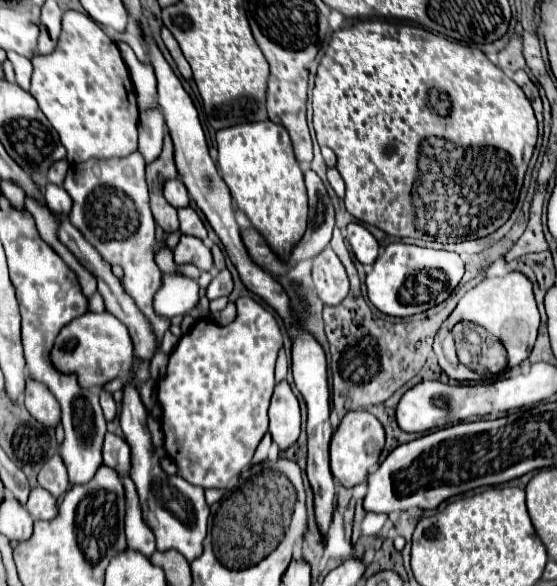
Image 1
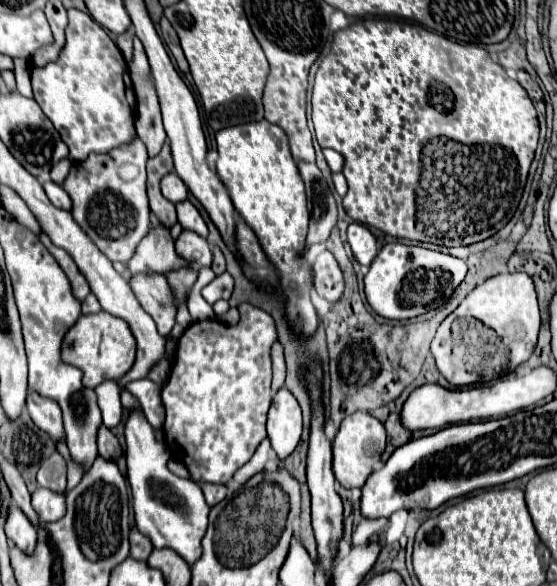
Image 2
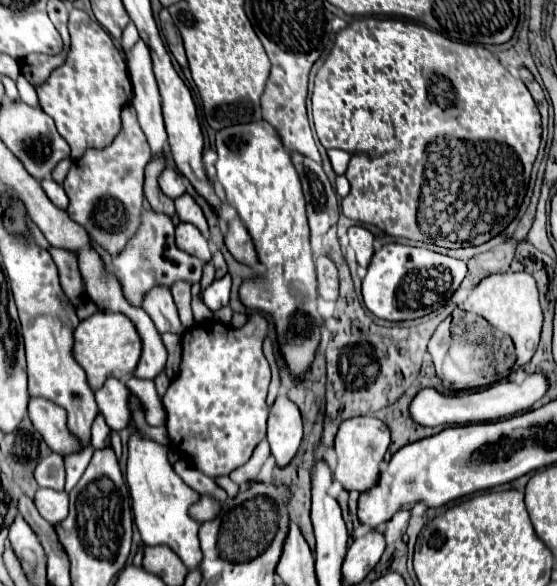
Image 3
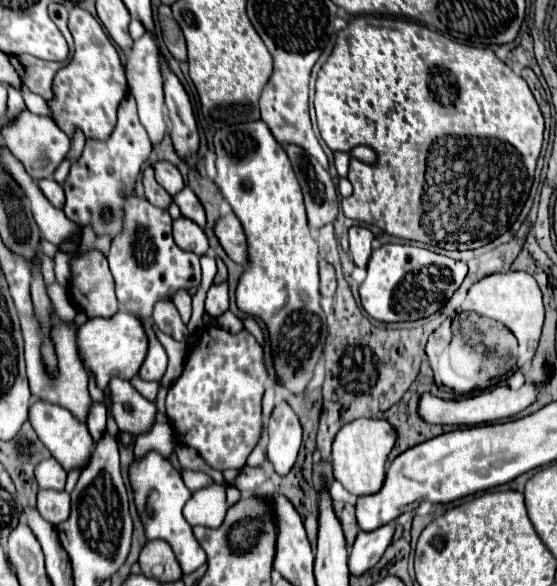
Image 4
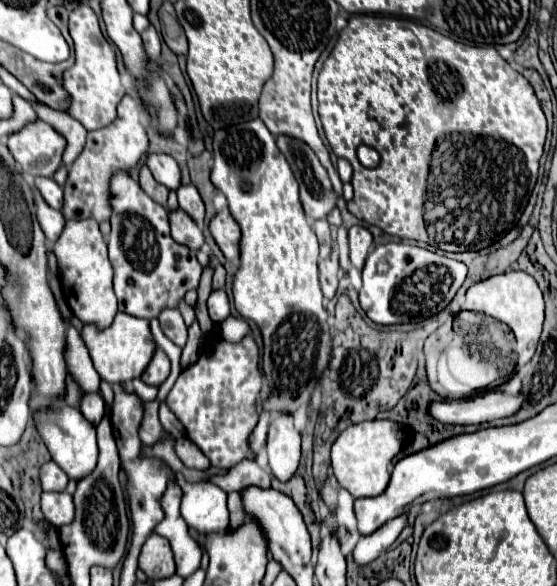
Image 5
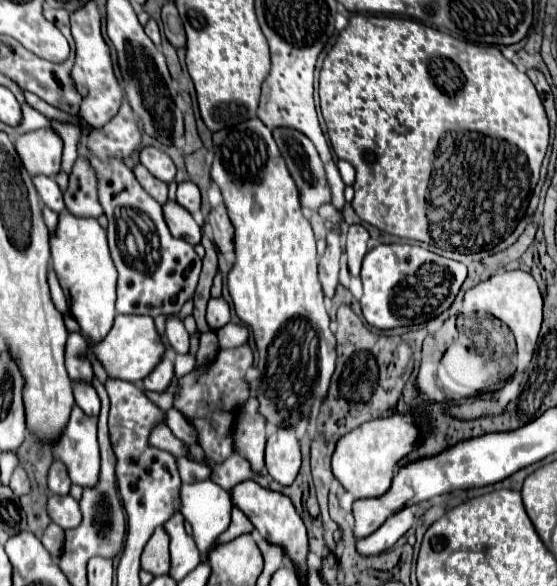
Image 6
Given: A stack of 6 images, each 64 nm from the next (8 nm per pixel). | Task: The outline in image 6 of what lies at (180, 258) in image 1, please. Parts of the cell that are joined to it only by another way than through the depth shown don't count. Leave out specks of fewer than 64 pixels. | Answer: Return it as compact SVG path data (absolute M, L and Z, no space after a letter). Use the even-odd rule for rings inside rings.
M166 202L164 206L164 218L166 218L166 224L172 232L174 238L182 238L190 244L200 244L202 240L202 230L200 226L194 222L192 214L188 214L184 208L180 208L180 204L176 202Z

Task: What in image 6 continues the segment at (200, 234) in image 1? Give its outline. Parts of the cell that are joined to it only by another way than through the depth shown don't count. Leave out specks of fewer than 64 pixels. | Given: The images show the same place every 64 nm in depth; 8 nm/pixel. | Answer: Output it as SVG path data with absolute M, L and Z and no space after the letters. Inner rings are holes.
M192 182L178 184L176 196L178 196L178 204L184 206L190 214L200 212L200 190L196 184L192 184Z

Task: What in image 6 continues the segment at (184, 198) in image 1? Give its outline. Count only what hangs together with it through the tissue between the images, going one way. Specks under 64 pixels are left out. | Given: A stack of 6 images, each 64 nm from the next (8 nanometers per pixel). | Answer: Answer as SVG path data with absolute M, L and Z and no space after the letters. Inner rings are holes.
M142 148L140 150L140 162L150 170L152 176L158 180L170 184L176 180L176 166L168 154L164 154L158 148Z

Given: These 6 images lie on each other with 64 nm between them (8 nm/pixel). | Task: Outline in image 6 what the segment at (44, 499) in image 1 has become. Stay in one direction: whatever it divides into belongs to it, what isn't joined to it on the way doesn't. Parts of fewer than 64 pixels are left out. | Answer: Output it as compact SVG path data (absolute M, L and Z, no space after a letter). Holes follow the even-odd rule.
M50 494L48 496L48 504L46 504L48 516L52 518L54 524L58 524L60 528L68 530L80 524L80 508L78 502L66 494L66 496L58 496L58 494Z

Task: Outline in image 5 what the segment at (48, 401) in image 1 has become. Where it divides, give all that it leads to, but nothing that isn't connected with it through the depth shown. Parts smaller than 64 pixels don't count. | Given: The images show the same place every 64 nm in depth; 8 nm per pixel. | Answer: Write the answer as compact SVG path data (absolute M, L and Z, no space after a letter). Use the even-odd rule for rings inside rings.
M56 406L56 408L40 408L34 412L34 424L38 434L42 436L44 444L48 446L52 460L74 480L84 478L84 474L92 472L96 466L96 456L98 456L98 446L96 446L96 428L84 420L82 412L70 406Z

